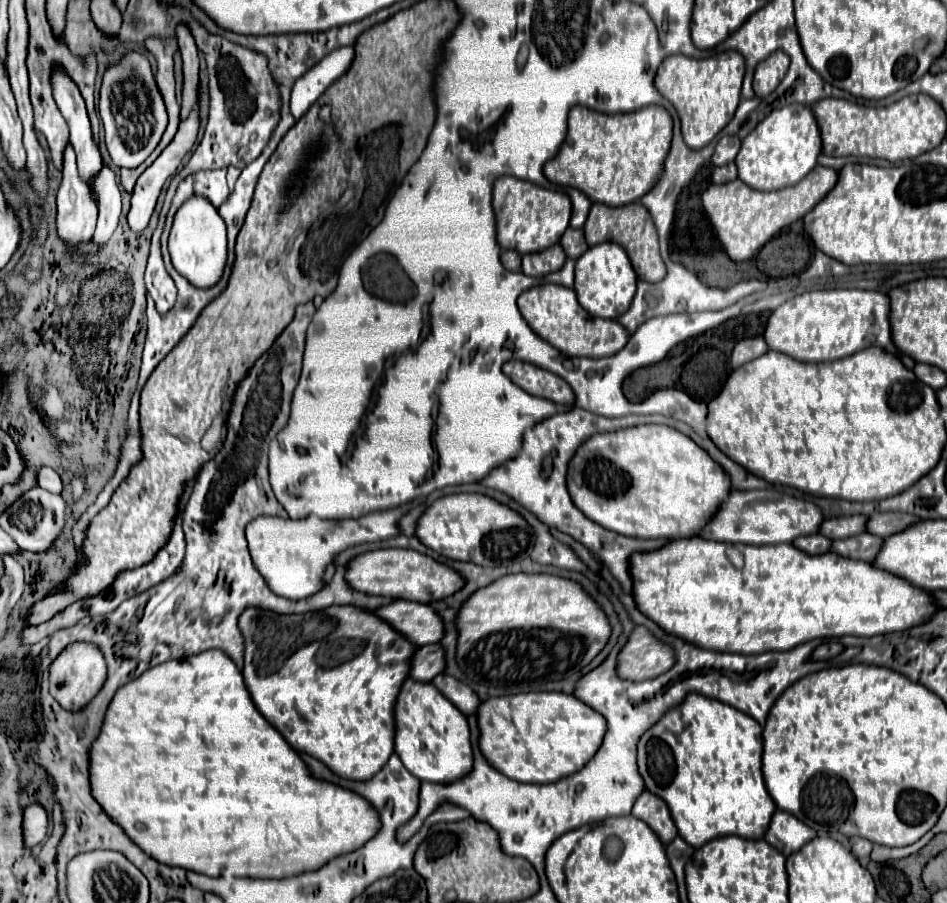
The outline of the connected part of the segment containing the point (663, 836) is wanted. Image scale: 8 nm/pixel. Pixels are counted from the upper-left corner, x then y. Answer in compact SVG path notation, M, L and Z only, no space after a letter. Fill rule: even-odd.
M646 790L638 796L638 800L636 800L634 808L632 808L632 816L646 822L654 830L658 840L662 840L664 846L668 846L678 836L666 802L662 798L658 798L658 796L646 792Z

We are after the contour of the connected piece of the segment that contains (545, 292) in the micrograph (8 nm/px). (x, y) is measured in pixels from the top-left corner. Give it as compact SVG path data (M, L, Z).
M540 284L524 290L518 298L518 308L528 326L548 344L558 348L566 356L590 356L604 358L622 350L628 342L628 332L616 320L604 320L590 316L576 300L576 292L566 286Z

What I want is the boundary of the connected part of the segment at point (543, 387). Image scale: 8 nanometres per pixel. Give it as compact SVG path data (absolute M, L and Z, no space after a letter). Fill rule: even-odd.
M508 360L502 366L502 370L516 386L520 386L524 392L532 396L540 396L550 402L566 404L566 406L574 404L572 388L560 376L548 370L542 370L534 364L526 364L520 360Z

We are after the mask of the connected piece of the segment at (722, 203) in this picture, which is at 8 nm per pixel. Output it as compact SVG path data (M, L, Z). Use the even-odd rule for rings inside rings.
M816 166L802 182L792 188L782 188L776 192L758 192L746 186L742 180L726 182L726 184L712 184L702 194L704 212L714 228L716 240L720 242L722 250L728 254L732 262L744 262L758 254L758 250L774 238L782 228L790 226L792 222L800 220L806 212L810 212L816 202L820 202L838 180L838 172L832 168Z

